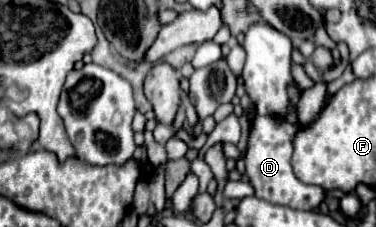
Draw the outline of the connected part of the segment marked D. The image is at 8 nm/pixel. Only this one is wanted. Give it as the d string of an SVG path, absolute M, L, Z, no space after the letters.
M258 22L246 32L244 50L244 88L252 100L252 106L256 108L248 134L246 176L256 190L256 196L270 204L282 204L296 210L318 210L318 206L326 200L326 190L322 186L304 184L294 176L292 170L292 142L294 136L302 130L300 124L286 120L286 114L294 108L294 102L288 96L288 88L296 84L292 76L292 42L288 36L280 34L266 22Z

